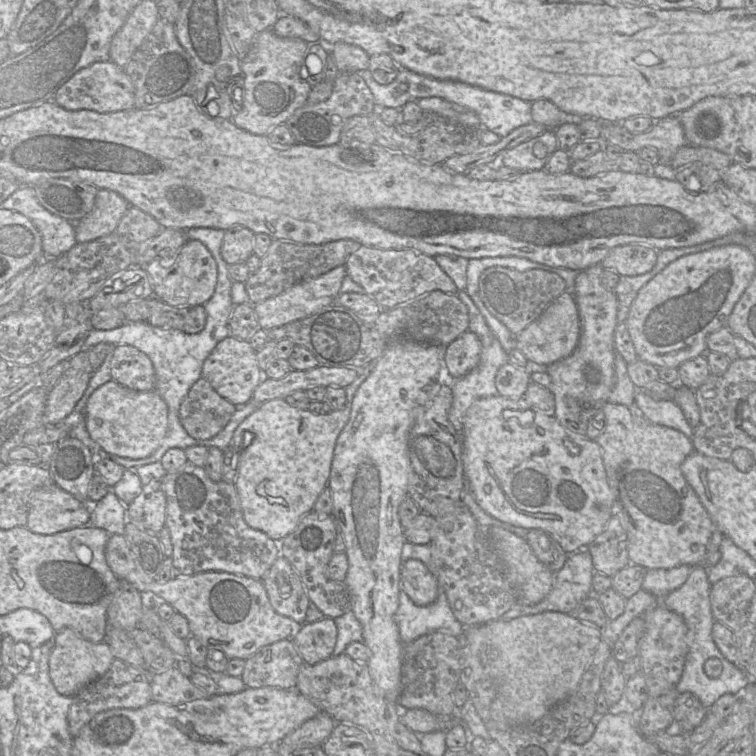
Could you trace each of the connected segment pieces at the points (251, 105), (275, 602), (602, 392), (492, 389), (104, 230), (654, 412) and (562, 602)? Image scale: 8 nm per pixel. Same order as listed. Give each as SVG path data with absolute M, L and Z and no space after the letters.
M272 29L256 33L248 52L240 56L244 80L243 105L241 109L237 106L238 112L230 119L237 127L252 134L267 135L306 103L312 89L301 75L307 49L306 41L279 37Z
M279 556L262 578L274 611L300 626L306 623L309 597L300 576L283 556Z
M595 264L577 273L573 297L579 315L579 341L569 356L546 367L552 381L549 390L555 398L553 416L569 431L582 435L586 435L589 419L608 402L615 383L614 332L618 324L618 300L615 292L601 283L603 270L600 264Z
M459 291L456 295L468 308L468 331L475 333L482 345L478 365L465 376L453 379L451 384L453 401L448 413L448 418L454 428L461 434L463 431L465 414L470 405L479 398L499 395L495 386L495 376L497 370L508 362L508 352L502 348L497 338L491 332L484 317L481 315L470 296L465 291Z
M99 189L93 210L77 223L73 223L76 241L92 241L115 232L129 207L129 203L120 194Z
M635 387L634 403L651 422L679 430L689 438L693 436L693 428L673 400L654 400L644 390Z
M586 549L568 554L563 567L554 572L552 589L542 601L534 605L522 605L517 602L498 620L507 621L545 611L573 614L582 600L593 595L594 574L592 557Z

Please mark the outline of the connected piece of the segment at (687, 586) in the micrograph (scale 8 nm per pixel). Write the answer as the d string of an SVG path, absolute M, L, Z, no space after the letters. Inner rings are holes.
M696 565L692 567L686 582L662 599L662 604L666 608L683 618L688 629L686 637L688 653L681 677L675 688L679 694L693 693L706 708L713 705L723 695L737 694L749 684L746 674L721 653L712 637L715 620L711 610L710 586L707 568ZM709 658L717 658L722 664L722 672L718 677L708 677L704 671L704 663Z

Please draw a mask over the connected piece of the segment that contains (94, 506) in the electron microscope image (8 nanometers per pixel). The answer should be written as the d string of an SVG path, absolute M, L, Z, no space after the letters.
M109 491L96 503L89 501L90 524L110 534L124 535L128 521L126 506L119 497Z

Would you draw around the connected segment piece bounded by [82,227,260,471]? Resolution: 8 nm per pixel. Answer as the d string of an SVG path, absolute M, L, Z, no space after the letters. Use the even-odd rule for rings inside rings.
M191 227L187 230L187 239L199 240L210 251L217 263L217 283L212 297L203 304L206 311L206 323L204 328L193 334L188 334L176 329L162 329L150 325L147 321L125 322L118 328L112 330L92 329L86 337L82 351L87 351L100 343L112 343L114 345L131 345L145 353L151 360L155 371L154 391L166 402L168 406L168 430L161 445L148 457L141 459L129 459L111 453L106 453L100 447L102 458L110 459L126 469L135 471L137 467L160 462L164 453L170 448L186 449L190 446L217 447L221 450L231 445L231 440L236 428L243 420L253 413L259 403L252 400L244 405L236 406L237 409L232 415L228 424L216 436L207 440L200 440L191 437L184 429L180 421L179 410L183 399L188 394L192 385L202 377L202 367L205 359L224 338L229 336L228 319L234 305L249 303L250 299L243 282L232 281L228 275L228 263L221 256L221 246L224 231L219 228Z

